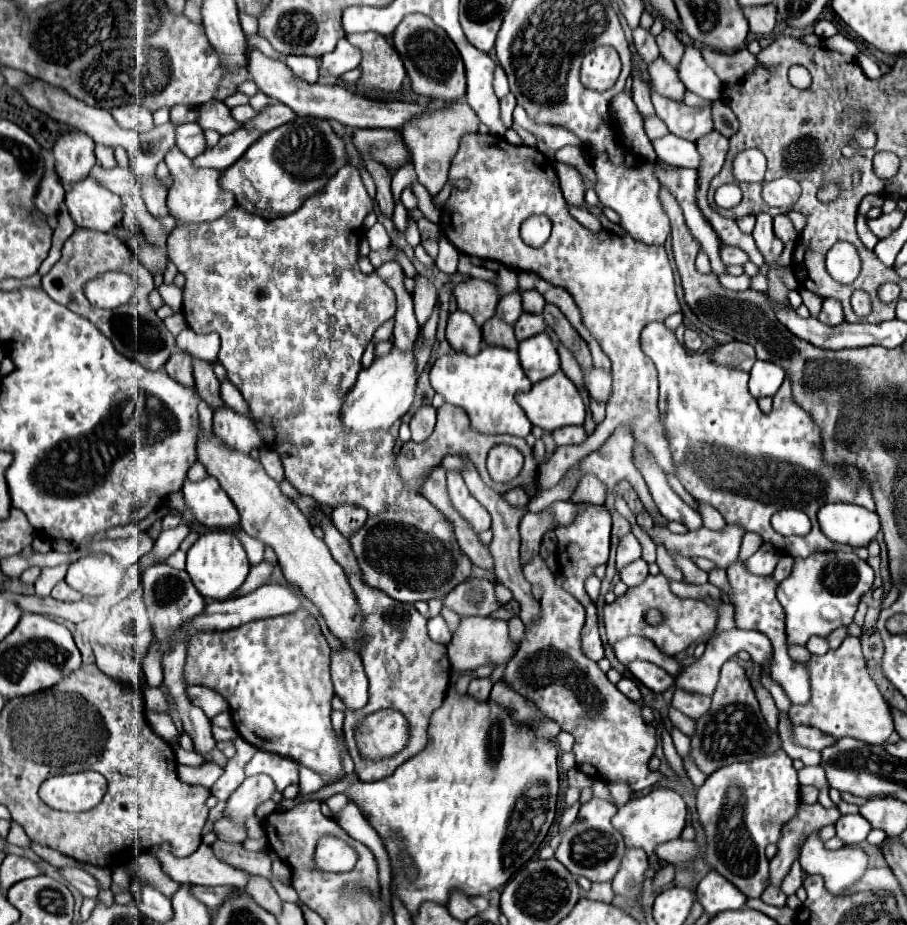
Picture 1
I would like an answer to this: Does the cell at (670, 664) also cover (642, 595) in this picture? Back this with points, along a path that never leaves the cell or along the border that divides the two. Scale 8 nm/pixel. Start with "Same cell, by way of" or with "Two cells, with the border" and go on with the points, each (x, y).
Two cells, with the border (612, 646), (620, 641), (620, 639), (625, 639), (629, 636), (640, 636), (653, 641), (662, 653), (675, 656)

